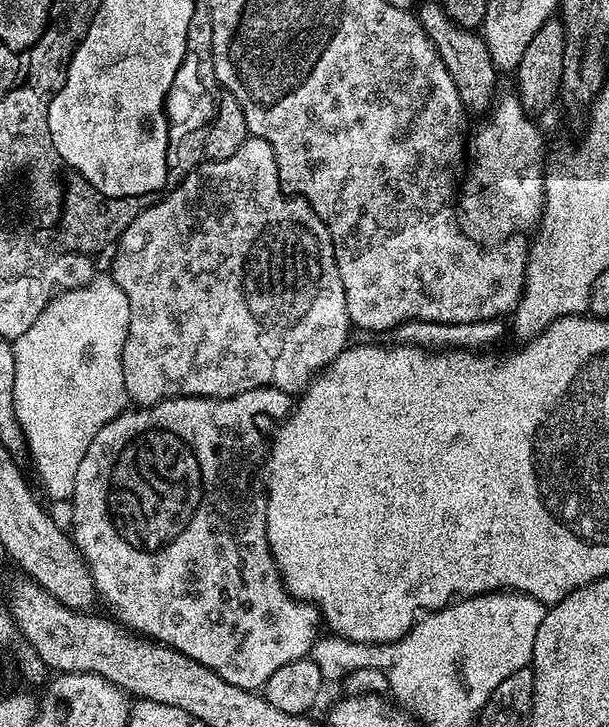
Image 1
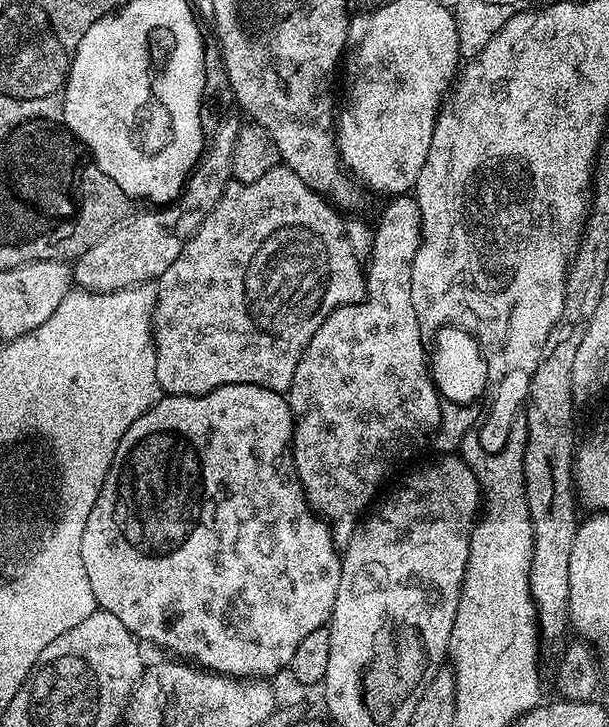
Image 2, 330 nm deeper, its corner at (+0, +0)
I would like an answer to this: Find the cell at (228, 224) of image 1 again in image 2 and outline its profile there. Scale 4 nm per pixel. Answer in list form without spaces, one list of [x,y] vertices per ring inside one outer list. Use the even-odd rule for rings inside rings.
[[[283,166],[262,174],[258,182],[229,183],[222,198],[218,198],[218,206],[214,206],[214,210],[204,219],[200,229],[186,241],[182,254],[174,258],[170,270],[158,277],[156,308],[152,312],[152,340],[156,344],[156,369],[161,393],[169,396],[204,396],[231,384],[253,384],[275,392],[287,393],[294,378],[294,370],[300,364],[300,358],[308,347],[310,338],[314,338],[318,326],[326,322],[326,318],[335,308],[359,304],[366,295],[366,276],[362,271],[362,262],[350,246],[344,220],[339,214],[341,215],[325,197],[306,186],[306,182],[302,182],[302,178],[294,174],[294,170]]]

